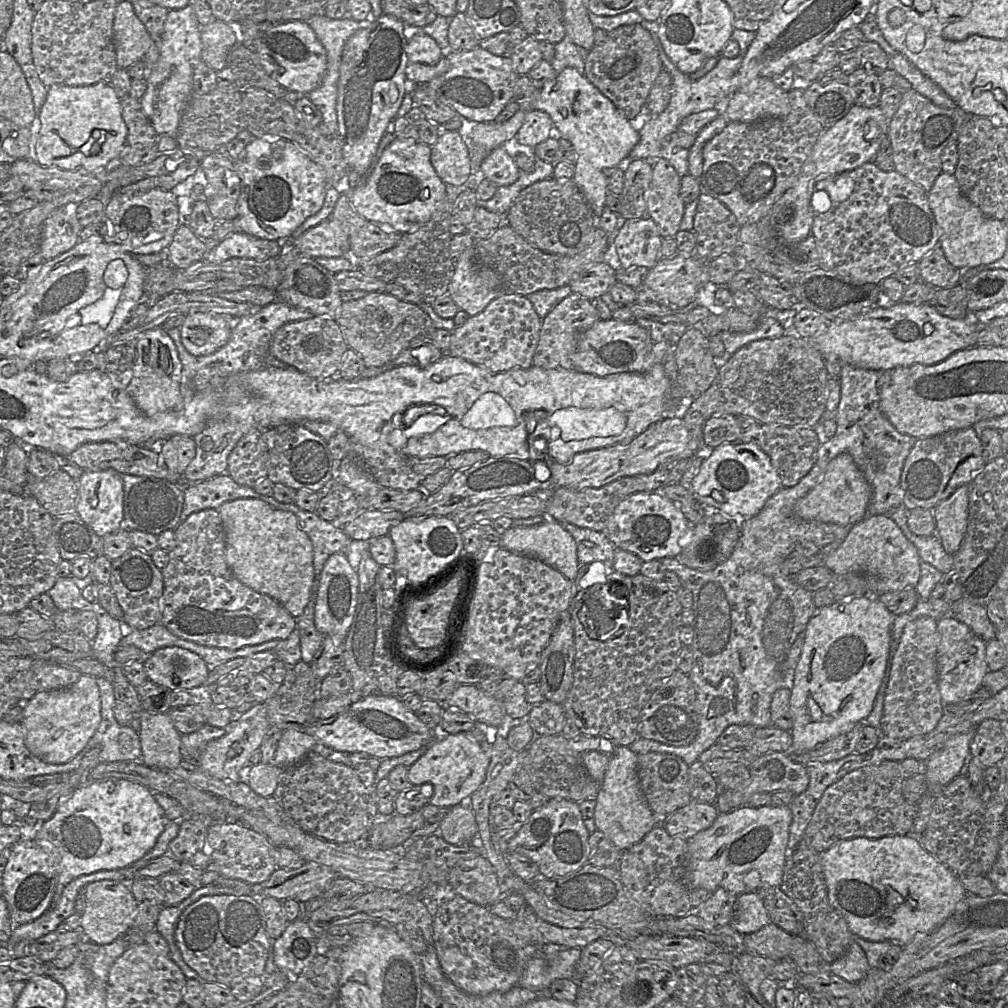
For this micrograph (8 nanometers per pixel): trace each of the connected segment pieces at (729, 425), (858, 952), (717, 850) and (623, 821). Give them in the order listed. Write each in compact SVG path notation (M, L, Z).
M713 414L703 427L703 446L714 449L725 443L739 442L742 433L736 415Z
M853 942L846 953L831 964L831 971L849 983L862 981L870 971L864 950Z
M741 806L728 813L719 813L714 823L687 840L687 883L692 889L704 888L710 893L722 888L736 896L756 892L760 888L779 888L782 882L792 814L789 806Z
M618 746L609 759L594 811L595 825L623 851L638 843L655 826L655 818L643 795L637 773L638 755L629 747Z

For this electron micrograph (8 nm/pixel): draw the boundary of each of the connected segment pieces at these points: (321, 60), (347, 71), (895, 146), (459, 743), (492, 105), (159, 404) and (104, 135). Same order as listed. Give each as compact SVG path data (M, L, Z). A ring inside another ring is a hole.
M291 20L267 26L251 43L265 71L288 91L309 93L319 86L327 68L327 54L308 22Z
M382 13L380 17L361 21L360 28L345 43L340 63L340 76L337 98L338 135L342 140L343 157L349 166L348 185L355 186L356 181L365 176L370 169L379 143L391 122L397 117L405 93L412 84L407 80L405 24L390 15Z
M913 88L903 93L899 108L889 122L888 131L895 171L928 193L942 173L942 153L950 143L957 142L966 115L959 107L937 106Z
M466 732L441 735L427 746L428 750L408 768L407 778L414 786L424 783L432 785L433 795L429 804L452 808L459 805L463 799L471 797L482 785L489 766L489 758L480 743L468 739Z
M480 45L468 51L446 52L449 61L448 69L441 75L429 81L428 87L444 104L454 109L459 116L471 121L492 122L511 101L515 82L519 74L513 68L508 55L493 55Z
M161 327L144 332L137 340L136 358L132 363L132 378L127 391L142 413L152 416L182 408L181 382L183 369L177 348Z
M99 81L83 86L54 84L48 87L40 120L36 162L44 167L96 172L117 162L126 145L128 128L122 118L121 101L109 83Z

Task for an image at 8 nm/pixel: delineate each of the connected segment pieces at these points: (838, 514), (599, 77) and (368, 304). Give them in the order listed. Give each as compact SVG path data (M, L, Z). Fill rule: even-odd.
M841 453L830 461L821 481L800 498L794 513L804 519L840 526L853 525L867 516L872 488L848 453Z
M640 24L622 25L610 32L602 44L594 45L584 58L584 75L615 107L630 121L645 111L650 90L657 76L663 71L663 64L651 33Z
M369 292L361 299L342 302L335 320L348 348L360 355L367 368L386 365L405 349L419 349L432 341L436 331L420 306L401 301L386 292Z

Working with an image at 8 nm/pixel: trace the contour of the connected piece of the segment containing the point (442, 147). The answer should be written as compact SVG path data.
M441 131L431 147L431 164L446 185L463 187L472 183L467 145L457 131Z

